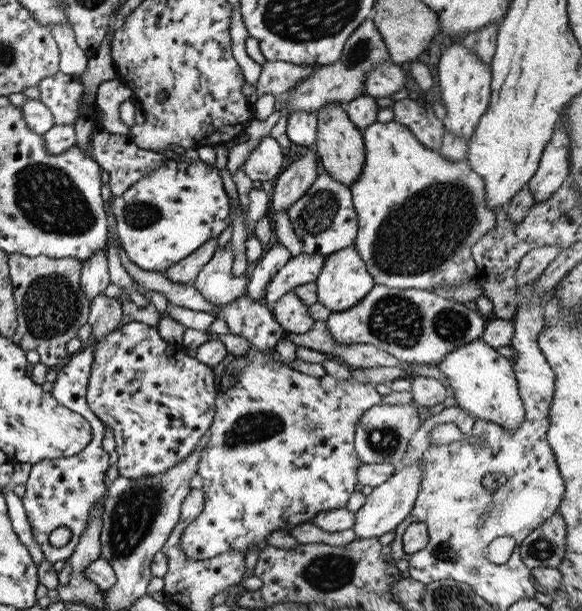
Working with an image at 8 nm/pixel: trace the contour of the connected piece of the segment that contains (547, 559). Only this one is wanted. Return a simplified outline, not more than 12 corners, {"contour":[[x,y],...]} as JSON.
{"contour":[[556,512],[521,541],[522,561],[558,568],[565,519]]}

